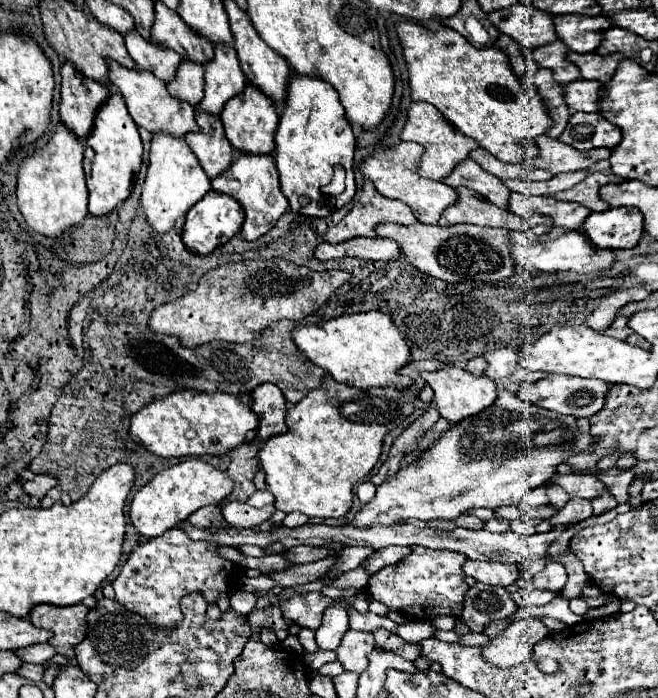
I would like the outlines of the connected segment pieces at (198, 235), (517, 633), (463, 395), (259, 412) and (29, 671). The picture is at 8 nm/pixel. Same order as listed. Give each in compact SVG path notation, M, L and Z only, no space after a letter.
M211 189L199 203L195 203L189 209L187 223L185 223L185 229L183 229L183 241L187 243L187 249L191 249L199 255L207 255L215 247L227 243L233 235L237 235L241 231L243 221L245 221L243 207L233 197L217 193L217 191Z
M523 619L513 621L507 629L483 645L483 659L499 669L513 667L517 663L525 663L533 657L533 645L549 635L549 629L541 619Z
M447 365L447 367L443 367L439 371L433 371L433 373L425 373L423 371L421 377L423 377L425 383L429 383L429 387L435 393L433 407L441 413L441 417L445 417L451 423L457 423L457 421L461 421L465 417L477 415L479 411L483 411L489 405L493 405L493 401L497 399L497 387L495 387L493 379L489 379L485 375L475 377L469 371L459 369L455 365Z
M261 383L251 391L253 405L251 409L259 417L259 427L257 427L257 437L259 439L269 439L275 433L283 433L287 429L285 425L285 397L281 389L273 383Z
M23 663L17 669L17 675L25 677L25 679L31 679L31 681L41 681L43 679L43 667L41 665L33 665L33 663Z

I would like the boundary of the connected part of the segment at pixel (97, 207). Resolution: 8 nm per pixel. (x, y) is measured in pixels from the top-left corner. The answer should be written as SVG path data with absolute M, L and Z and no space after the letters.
M113 93L95 113L93 129L85 139L85 175L89 187L89 213L107 215L119 203L123 203L131 189L133 179L141 167L143 145L135 121L131 119L121 93Z

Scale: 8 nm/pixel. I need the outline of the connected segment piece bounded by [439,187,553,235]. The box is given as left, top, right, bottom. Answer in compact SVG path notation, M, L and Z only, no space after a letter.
M457 187L455 191L459 199L443 211L439 225L473 223L487 227L503 227L509 231L533 231L537 235L547 233L553 227L551 219L547 219L545 215L519 219L519 215L513 215L509 209L499 209L493 203L487 203L481 195L475 195L475 191L469 191L467 187Z

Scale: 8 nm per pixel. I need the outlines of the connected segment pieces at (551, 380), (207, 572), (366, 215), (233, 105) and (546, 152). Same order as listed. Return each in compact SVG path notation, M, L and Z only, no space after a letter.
M547 375L545 379L539 379L535 383L523 383L517 391L517 397L529 405L551 409L561 415L593 417L605 405L607 391L609 391L609 385L599 379L581 379L581 377L571 377L571 375Z
M179 527L135 545L121 567L119 577L113 581L117 601L129 611L147 617L151 623L159 623L165 631L173 631L183 619L179 611L183 595L199 591L209 603L215 603L219 593L225 591L227 583L235 577L237 565L221 559L215 549L217 545L213 543L191 541Z
M371 181L363 183L359 201L353 205L353 209L325 233L327 243L341 243L351 237L375 237L375 225L395 221L401 225L413 225L417 219L413 211L401 203L401 201L389 201L377 189Z
M247 83L245 89L231 97L223 111L221 111L221 121L225 127L225 135L231 141L231 145L243 153L255 153L255 155L269 155L275 151L275 129L277 129L277 107L275 101L271 101L271 97L267 97L263 91L259 91L255 85Z
M539 135L535 143L539 147L539 157L527 159L527 165L551 171L553 175L563 173L563 171L587 169L591 163L609 159L611 155L609 149L595 149L595 151L579 153L573 147L567 147L565 143L559 143L559 139L551 139L547 135Z

